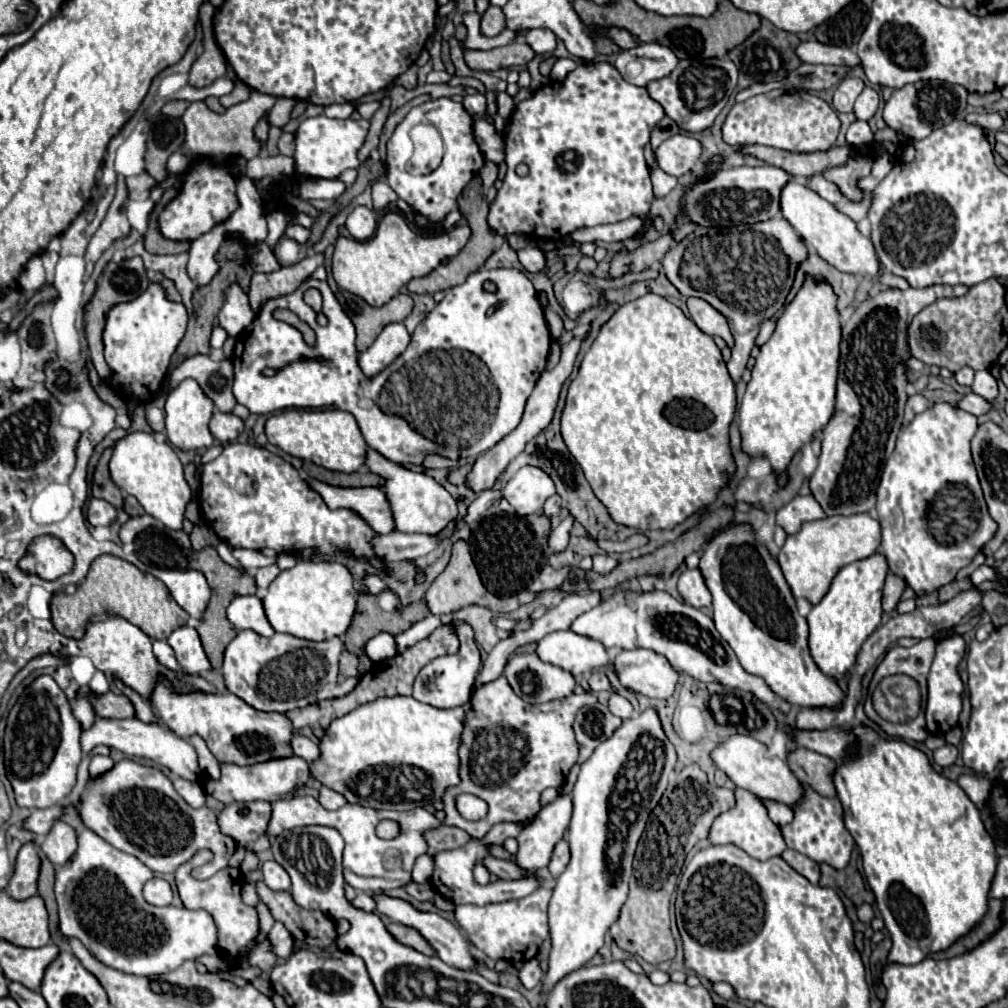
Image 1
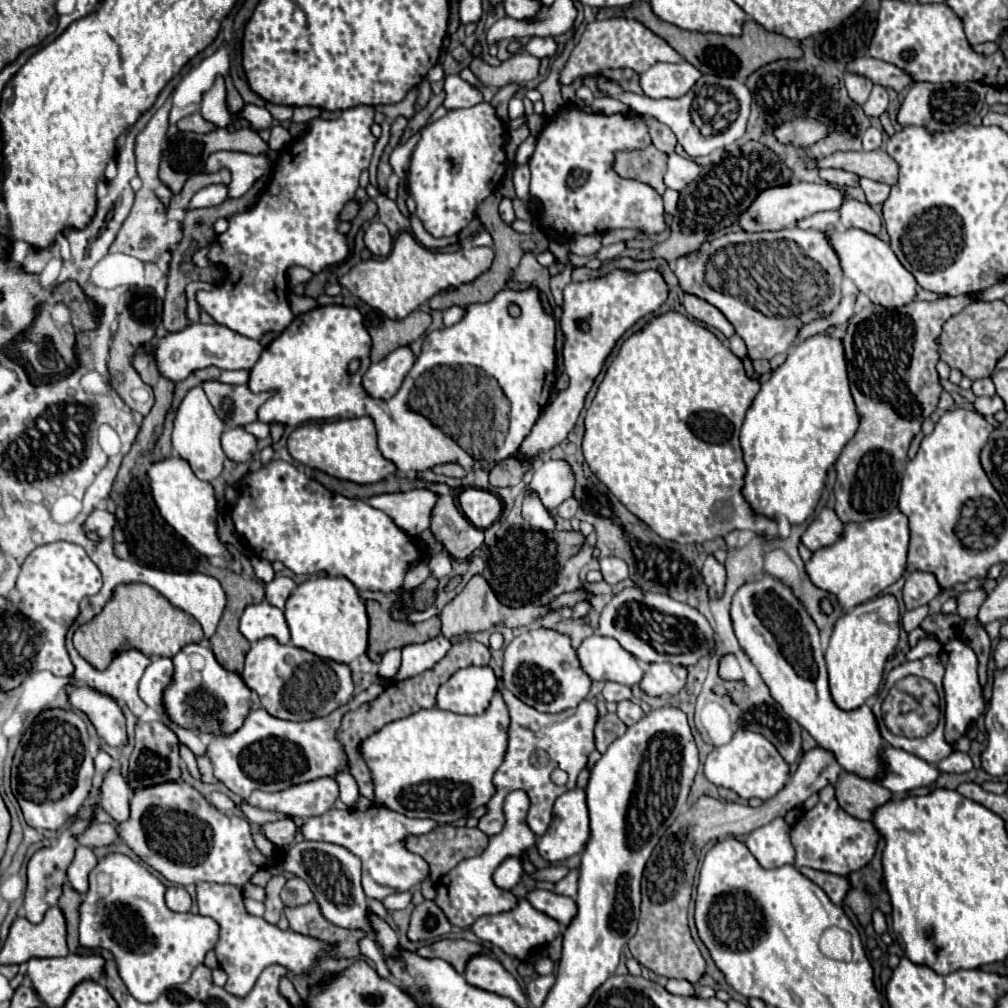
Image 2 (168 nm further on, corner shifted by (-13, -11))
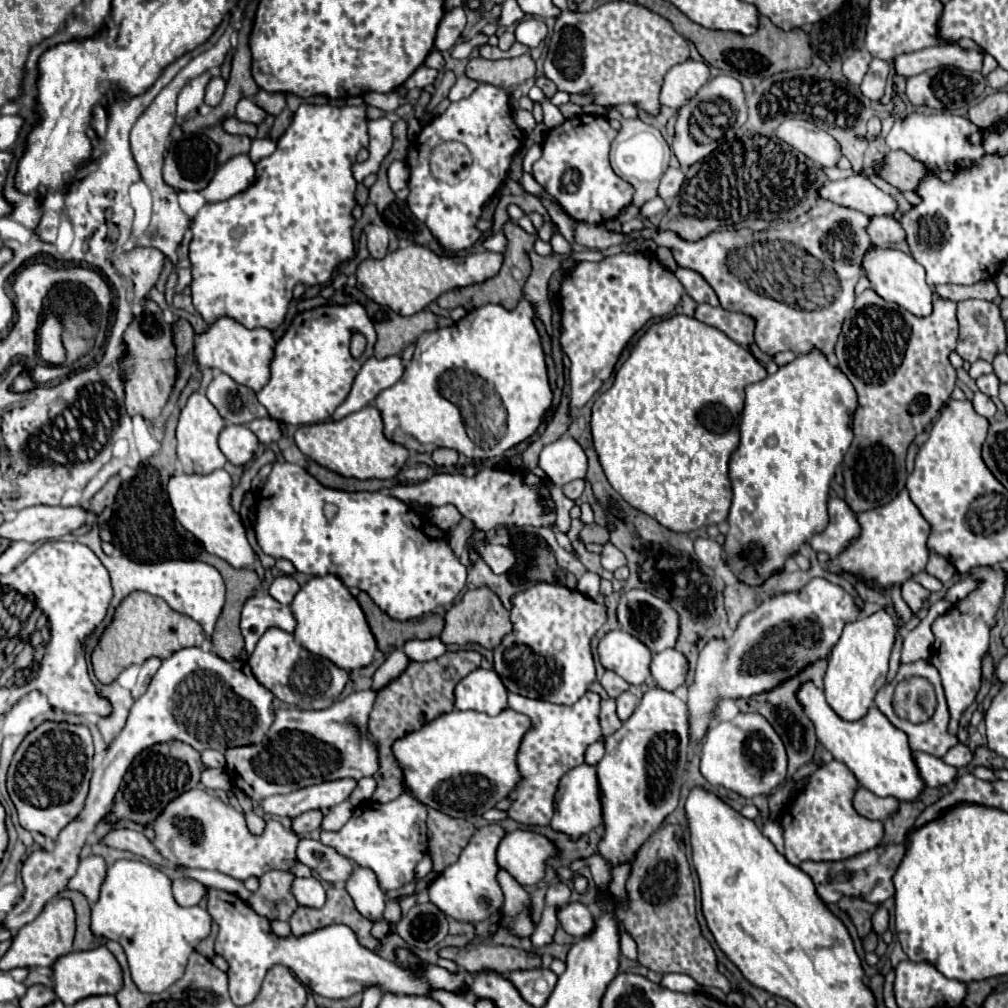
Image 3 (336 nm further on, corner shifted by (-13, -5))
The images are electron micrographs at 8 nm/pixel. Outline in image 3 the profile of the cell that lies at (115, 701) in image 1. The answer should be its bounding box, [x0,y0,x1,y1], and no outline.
[107,741,205,827]

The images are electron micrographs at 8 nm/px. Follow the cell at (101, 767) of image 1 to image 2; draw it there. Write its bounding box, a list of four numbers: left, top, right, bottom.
[99,767,131,821]

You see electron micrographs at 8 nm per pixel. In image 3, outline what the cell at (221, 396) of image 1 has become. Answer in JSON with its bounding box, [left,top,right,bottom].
[207,373,267,425]

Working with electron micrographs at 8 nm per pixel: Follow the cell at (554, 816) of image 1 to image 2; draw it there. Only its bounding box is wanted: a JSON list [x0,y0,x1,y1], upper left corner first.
[537,789,589,863]

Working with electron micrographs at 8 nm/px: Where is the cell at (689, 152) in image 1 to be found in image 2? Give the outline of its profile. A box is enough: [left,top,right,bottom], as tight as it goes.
[665,153,701,189]

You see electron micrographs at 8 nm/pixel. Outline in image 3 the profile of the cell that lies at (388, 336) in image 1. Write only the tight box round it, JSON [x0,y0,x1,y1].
[333,355,403,419]

